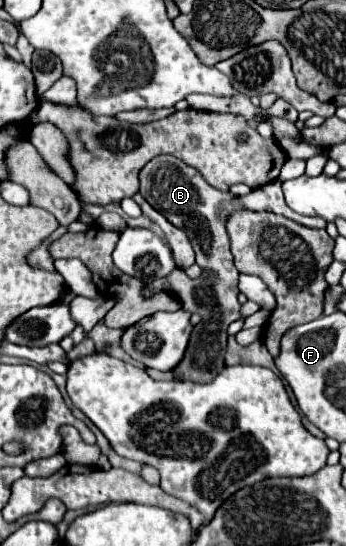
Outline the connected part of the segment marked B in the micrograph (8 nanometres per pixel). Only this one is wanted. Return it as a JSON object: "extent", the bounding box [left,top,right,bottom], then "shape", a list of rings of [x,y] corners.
{"extent":[140,157,326,383],"shape":[[[160,157],[160,161],[150,161],[142,169],[140,195],[156,211],[160,211],[174,227],[186,231],[186,235],[196,251],[196,263],[204,271],[202,279],[198,279],[200,283],[198,283],[196,279],[190,279],[182,269],[174,269],[168,277],[147,281],[142,295],[150,297],[156,291],[176,295],[182,303],[182,309],[186,309],[190,313],[198,313],[202,317],[202,321],[192,331],[192,337],[190,337],[190,343],[188,343],[188,349],[186,349],[182,363],[172,373],[176,379],[190,379],[196,383],[208,383],[224,367],[224,351],[226,351],[226,337],[228,337],[226,329],[232,321],[240,319],[240,303],[236,299],[240,293],[238,291],[238,275],[240,273],[234,267],[232,253],[230,253],[230,239],[228,239],[228,233],[224,229],[226,215],[230,215],[230,211],[238,211],[238,209],[252,209],[252,211],[272,211],[272,213],[284,215],[300,225],[306,225],[306,227],[326,227],[326,221],[322,217],[306,217],[306,215],[292,211],[284,203],[280,179],[266,183],[258,189],[252,189],[244,197],[236,197],[230,191],[220,191],[220,189],[208,185],[206,179],[194,167],[182,163],[176,157]]]}

